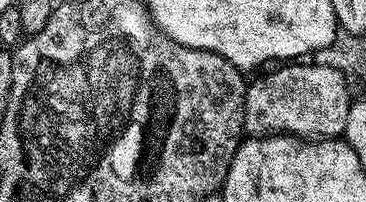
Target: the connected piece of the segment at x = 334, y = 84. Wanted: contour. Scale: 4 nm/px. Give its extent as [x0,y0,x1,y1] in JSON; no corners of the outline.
[243,64,350,140]

